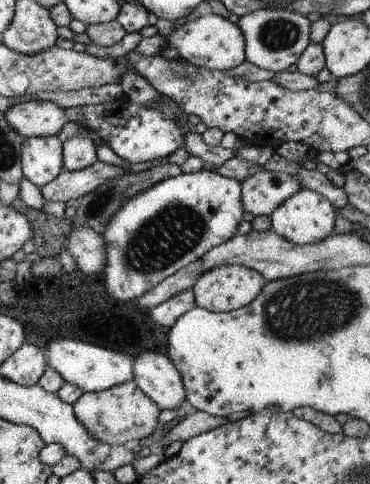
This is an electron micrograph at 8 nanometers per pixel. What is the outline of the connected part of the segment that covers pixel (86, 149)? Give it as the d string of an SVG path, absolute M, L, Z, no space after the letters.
M75 136L62 143L62 170L78 171L96 160L97 145L89 137Z

